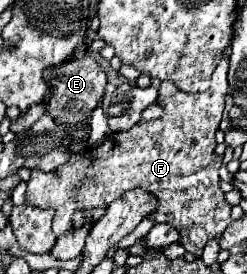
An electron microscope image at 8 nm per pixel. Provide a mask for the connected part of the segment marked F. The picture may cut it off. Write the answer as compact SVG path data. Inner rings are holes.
M229 48L223 52L223 58L215 68L209 96L175 96L173 84L165 80L161 82L157 96L157 104L163 108L161 118L137 124L127 132L107 136L101 146L73 154L55 172L31 168L25 204L51 208L55 212L53 234L61 236L75 230L75 212L85 214L83 228L91 230L91 210L107 208L127 190L143 188L157 198L157 210L147 218L177 228L181 234L181 246L199 258L207 240L221 236L231 222L231 204L219 188L217 170L221 168L221 158L215 154L215 134L223 116L225 96L229 92L228 63Z

